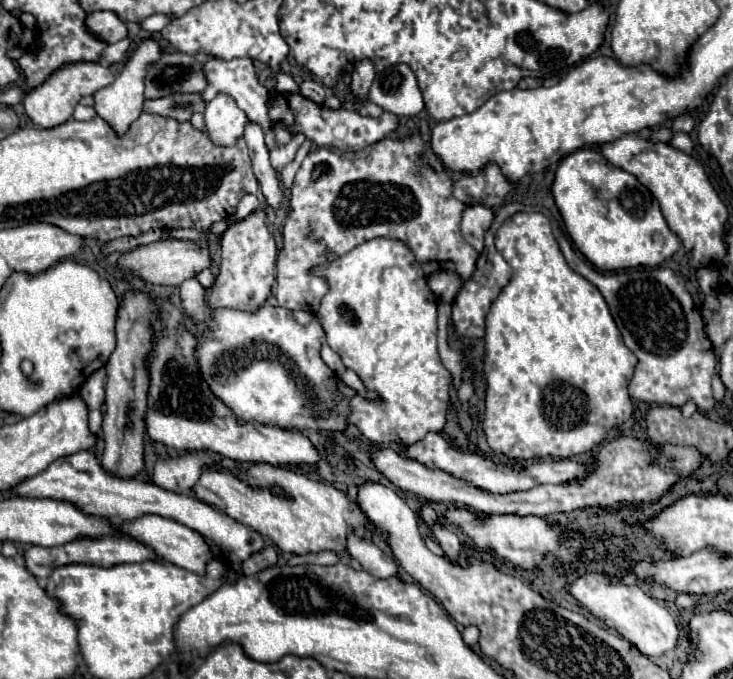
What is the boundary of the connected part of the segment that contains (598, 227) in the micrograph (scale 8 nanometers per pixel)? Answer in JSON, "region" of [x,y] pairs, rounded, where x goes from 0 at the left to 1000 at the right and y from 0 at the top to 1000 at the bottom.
{"region":[[[789,219],[764,237],[753,287],[783,361],[819,399],[898,393],[928,364],[925,346],[914,340],[889,284],[865,258],[838,246],[808,219]]]}

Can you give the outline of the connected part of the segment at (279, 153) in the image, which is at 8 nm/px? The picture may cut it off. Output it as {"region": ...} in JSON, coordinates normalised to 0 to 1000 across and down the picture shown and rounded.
{"region":[[[401,199],[401,202],[396,205],[396,211],[393,211],[393,214],[371,219],[371,222],[368,222],[371,246],[382,255],[382,252],[387,249],[387,243],[393,243],[393,240],[398,240],[398,237],[401,237],[401,228],[404,228],[404,222],[409,219],[409,214],[412,214],[415,208],[417,208],[417,202],[415,202],[415,199]]]}

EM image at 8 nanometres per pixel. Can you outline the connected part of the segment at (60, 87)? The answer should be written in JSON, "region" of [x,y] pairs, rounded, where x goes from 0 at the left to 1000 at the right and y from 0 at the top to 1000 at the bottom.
{"region":[[[109,90],[109,93],[87,96],[87,99],[76,102],[57,125],[46,128],[33,143],[35,169],[44,175],[46,187],[57,187],[57,190],[79,187],[82,181],[90,181],[93,175],[98,175],[98,163],[101,163],[101,158],[106,155],[106,149],[112,146],[115,137],[131,137],[136,128],[145,128],[153,119],[156,119],[156,108],[136,93]]]}

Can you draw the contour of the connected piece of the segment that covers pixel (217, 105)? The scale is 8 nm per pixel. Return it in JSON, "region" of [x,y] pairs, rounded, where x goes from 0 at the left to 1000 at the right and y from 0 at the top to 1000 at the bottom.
{"region":[[[295,140],[281,155],[278,178],[284,199],[295,214],[317,216],[317,211],[330,202],[338,172],[330,161],[325,161],[322,149],[314,140]]]}

